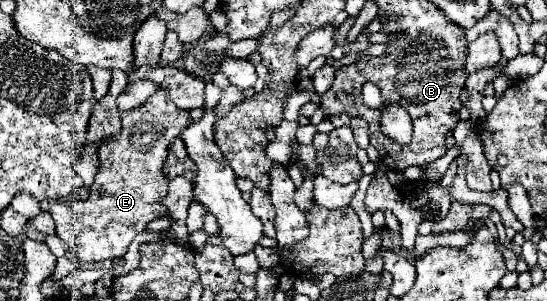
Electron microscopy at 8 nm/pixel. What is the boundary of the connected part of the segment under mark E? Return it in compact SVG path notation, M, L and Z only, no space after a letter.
M159 88L141 108L133 112L119 112L121 132L113 134L99 144L99 168L95 174L95 182L91 184L91 192L87 200L75 204L51 204L47 210L57 226L57 236L71 248L71 252L83 262L99 262L107 258L117 258L127 252L131 240L145 230L145 226L165 216L165 208L161 206L161 198L167 194L169 180L163 176L163 162L167 158L167 146L173 138L177 138L185 126L191 122L187 110L179 110L175 102L169 98L165 88Z

